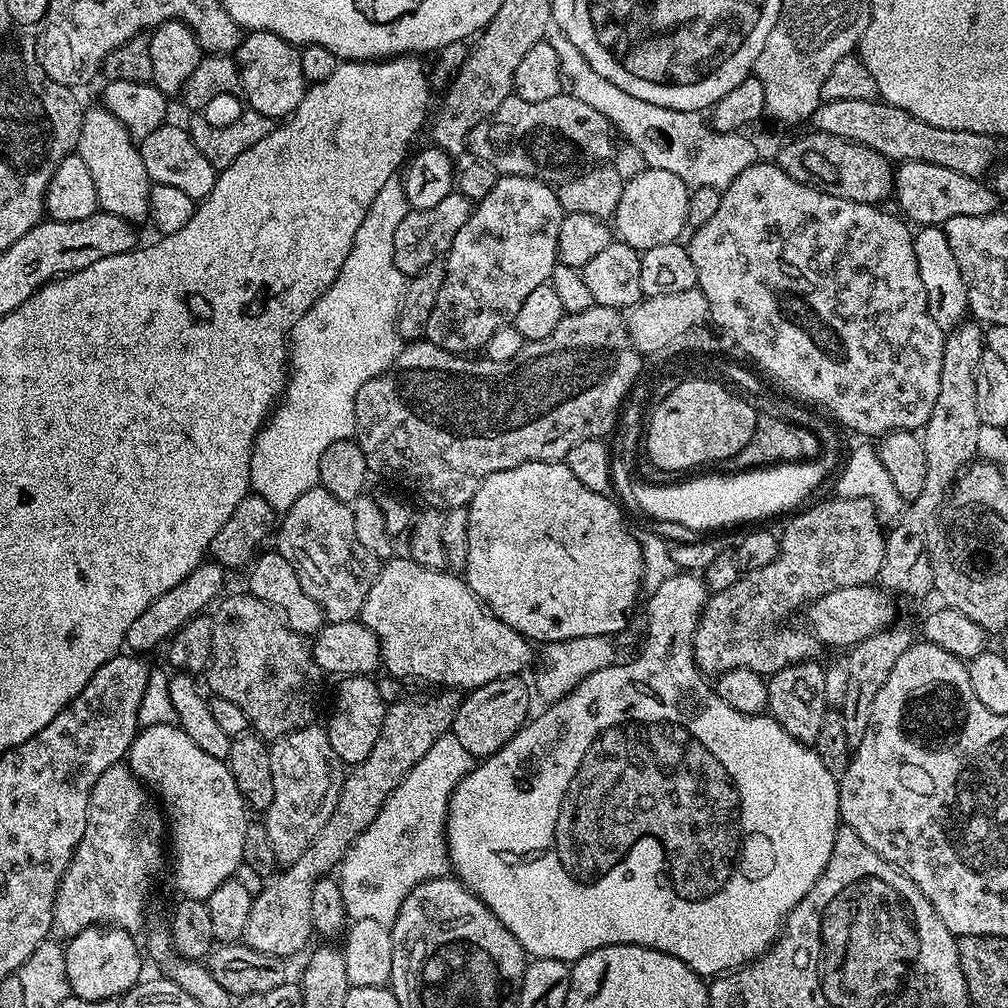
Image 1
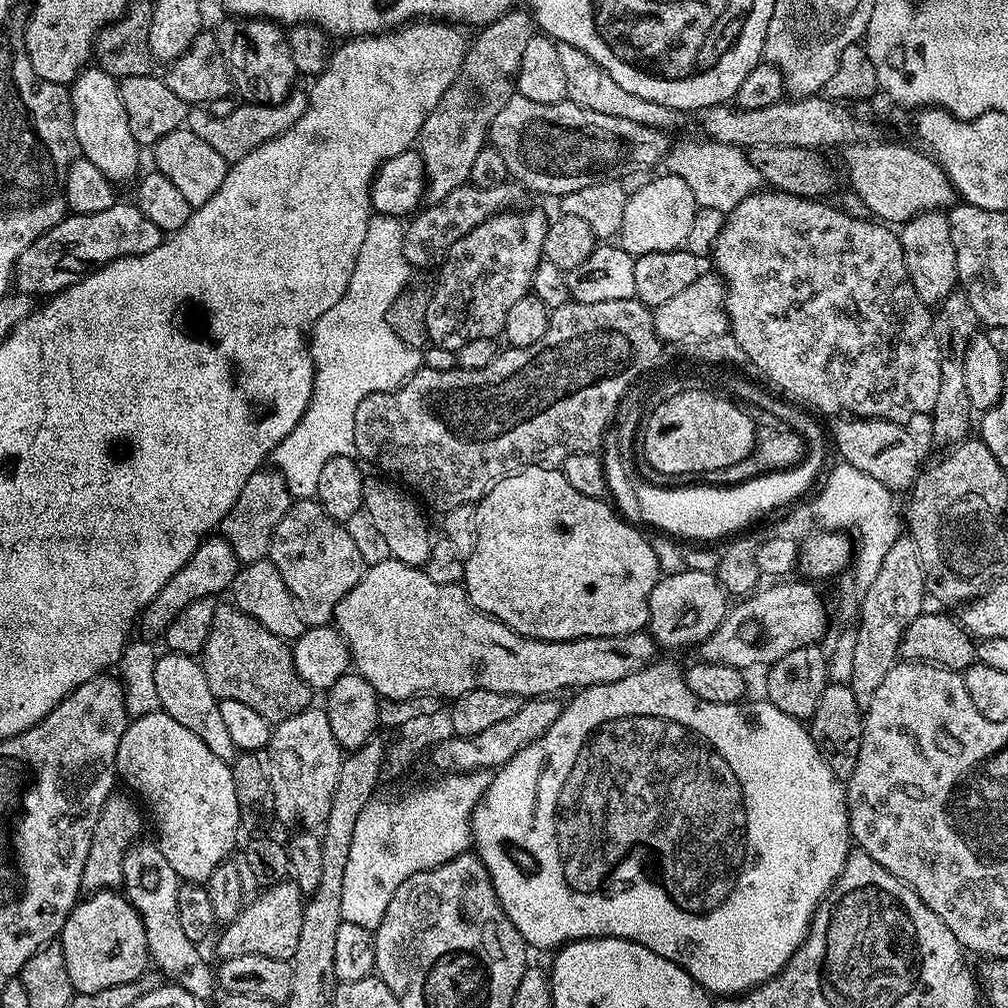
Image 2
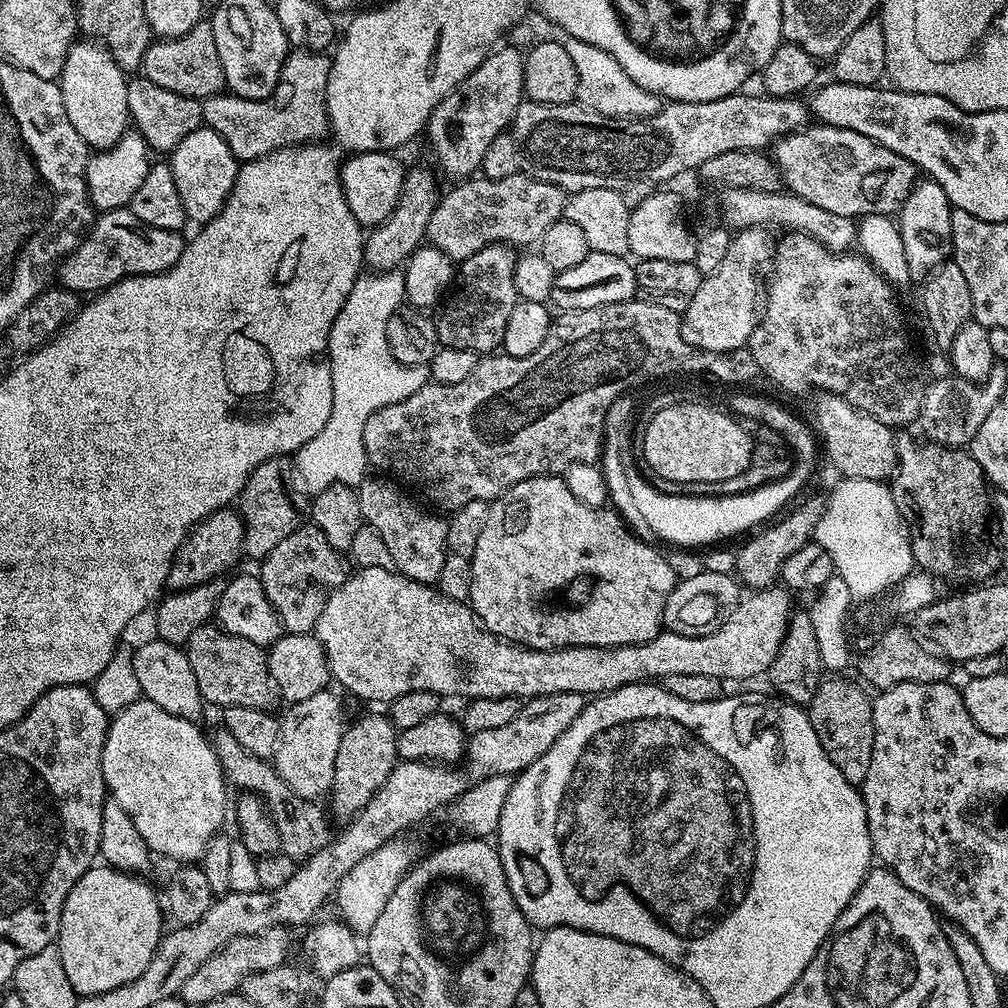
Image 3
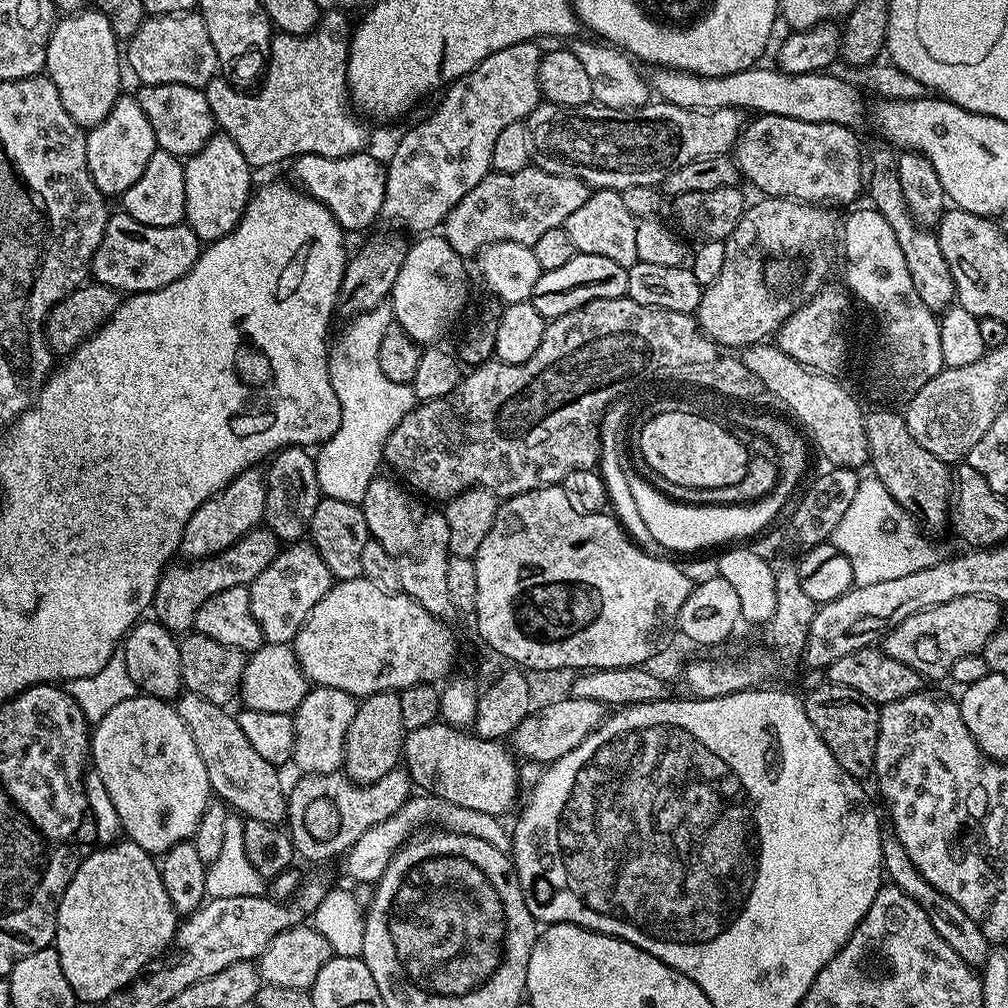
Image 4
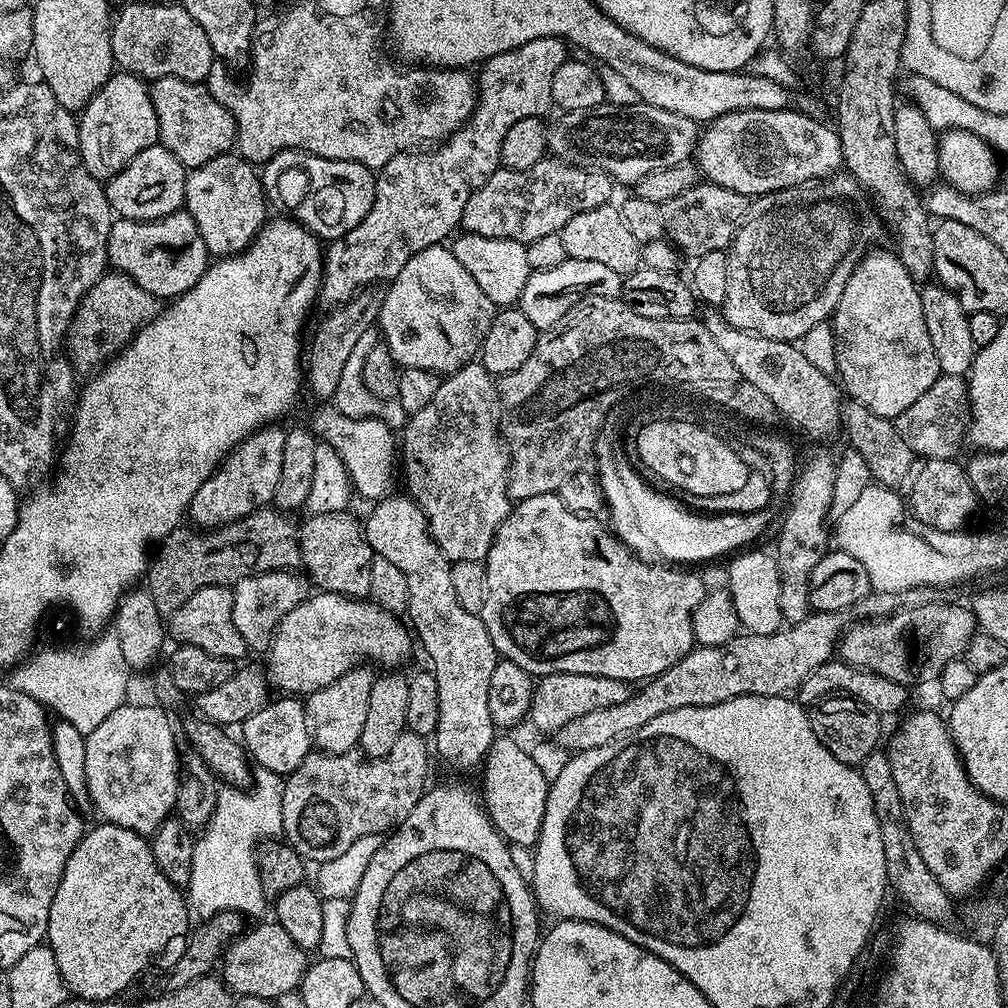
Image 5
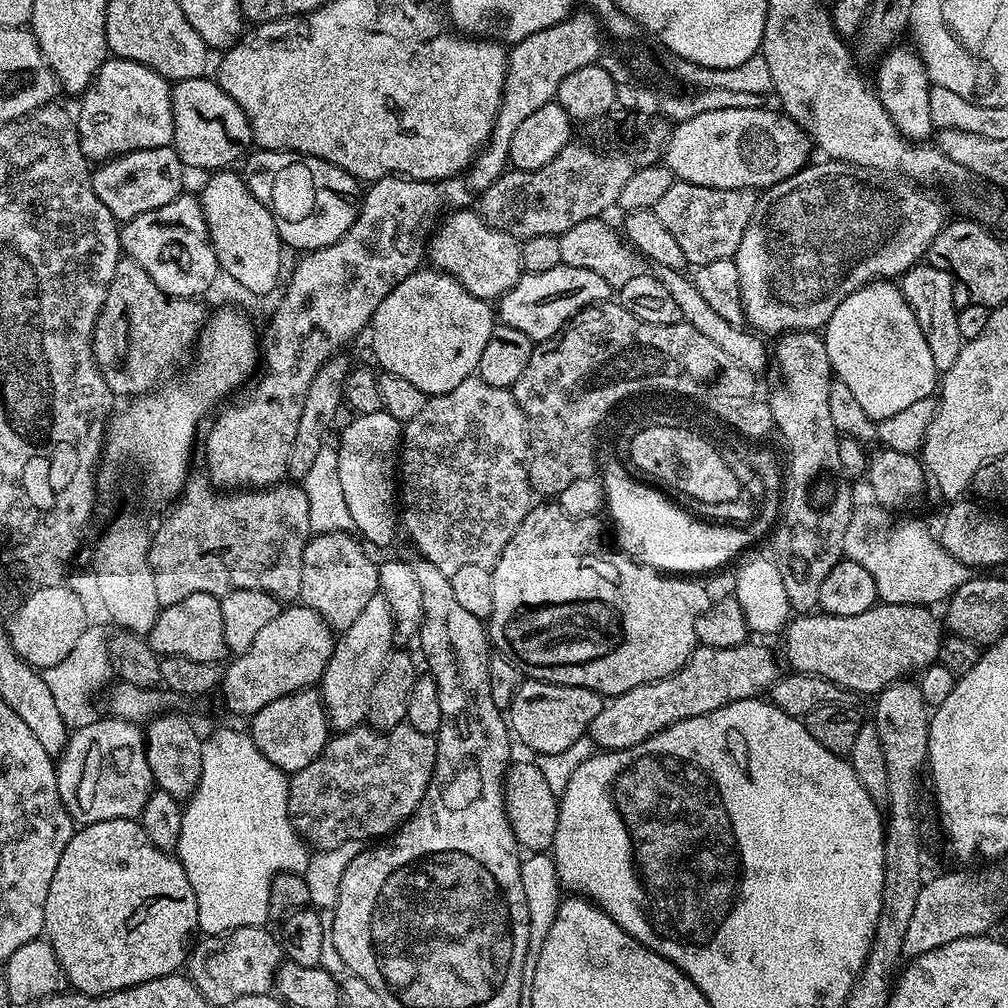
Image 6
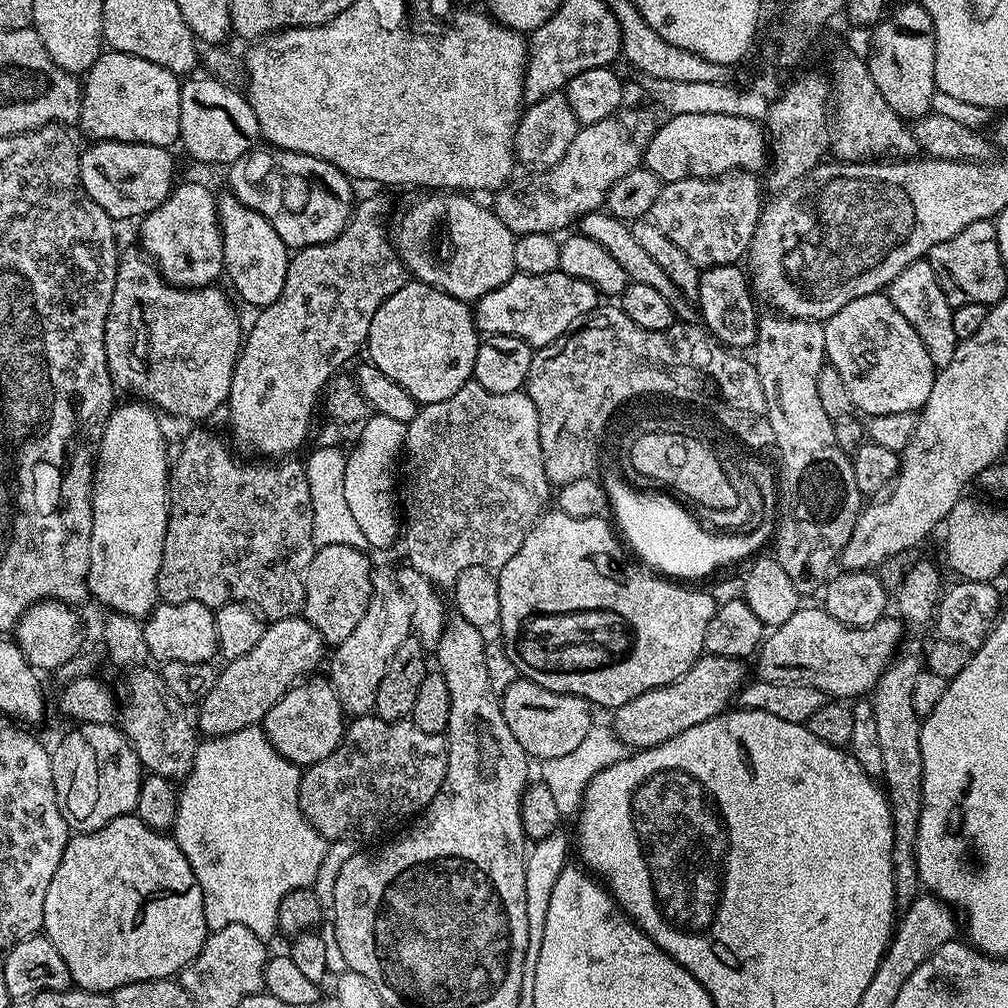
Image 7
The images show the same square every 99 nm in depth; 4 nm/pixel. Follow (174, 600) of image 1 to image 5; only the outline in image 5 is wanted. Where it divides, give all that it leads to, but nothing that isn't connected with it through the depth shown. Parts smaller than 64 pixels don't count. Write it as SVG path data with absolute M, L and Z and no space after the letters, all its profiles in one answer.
M265 426L251 432L225 456L212 476L198 486L198 494L194 494L188 507L188 516L197 529L220 528L254 514L254 510L267 508L275 501L278 478L282 478L282 450L286 446L285 429L276 427L280 426Z

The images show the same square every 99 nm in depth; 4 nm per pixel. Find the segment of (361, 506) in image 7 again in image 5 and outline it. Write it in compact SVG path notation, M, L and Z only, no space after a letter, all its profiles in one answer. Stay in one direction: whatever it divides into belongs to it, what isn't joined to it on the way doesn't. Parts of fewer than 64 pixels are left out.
M320 406L320 409L312 416L312 424L310 423L310 431L317 441L334 446L334 450L338 450L338 454L348 465L349 473L352 477L352 487L357 493L360 492L368 499L368 502L383 500L385 496L393 491L392 475L396 472L396 448L398 452L398 440L394 437L393 429L388 427L386 421L379 418L365 418L355 420L346 414L342 414L335 406Z

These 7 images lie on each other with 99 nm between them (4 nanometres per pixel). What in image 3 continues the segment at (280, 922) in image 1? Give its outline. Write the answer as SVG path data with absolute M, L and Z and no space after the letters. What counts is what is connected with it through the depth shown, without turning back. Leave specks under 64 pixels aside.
M287 927L271 928L260 933L259 936L239 936L230 942L222 950L218 950L186 982L180 987L178 996L185 1005L203 1006L206 1002L217 1000L220 996L231 996L239 989L245 976L261 972L262 970L274 970L285 963L288 956L288 932Z

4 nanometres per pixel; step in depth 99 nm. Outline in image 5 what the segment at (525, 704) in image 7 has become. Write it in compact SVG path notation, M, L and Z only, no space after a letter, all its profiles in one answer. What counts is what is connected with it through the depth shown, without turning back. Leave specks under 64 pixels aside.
M550 674L539 677L532 690L530 724L540 732L555 734L566 722L574 722L574 718L582 718L582 714L590 714L590 710L602 710L606 706L618 706L618 702L626 702L634 688L627 680L618 678L598 678L594 674Z

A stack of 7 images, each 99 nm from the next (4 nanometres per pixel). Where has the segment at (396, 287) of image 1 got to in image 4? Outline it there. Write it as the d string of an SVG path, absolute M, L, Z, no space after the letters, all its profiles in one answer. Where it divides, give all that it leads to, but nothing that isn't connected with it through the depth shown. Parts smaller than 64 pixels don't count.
M391 303L374 306L374 310L366 310L345 323L348 325L341 330L328 353L328 373L342 406L342 422L335 434L319 445L314 459L321 493L338 498L338 502L363 505L366 486L377 479L379 472L376 471L382 468L386 438L418 403L412 385L390 382L378 362L382 334L386 334L386 326L393 322Z

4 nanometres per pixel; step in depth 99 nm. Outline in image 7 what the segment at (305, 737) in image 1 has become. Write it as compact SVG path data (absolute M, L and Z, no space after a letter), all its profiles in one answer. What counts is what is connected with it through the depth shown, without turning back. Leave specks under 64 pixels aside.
M377 567L372 573L370 606L366 606L366 614L362 614L362 622L358 622L358 626L354 626L354 634L350 634L350 638L335 645L333 652L336 653L332 656L332 673L330 673L332 688L338 694L338 702L349 717L367 716L375 709L378 682L382 682L382 674L386 674L386 666L390 662L394 650L398 650L398 646L402 646L402 642L406 642L411 636L412 619L406 594L402 594L391 567L389 569Z

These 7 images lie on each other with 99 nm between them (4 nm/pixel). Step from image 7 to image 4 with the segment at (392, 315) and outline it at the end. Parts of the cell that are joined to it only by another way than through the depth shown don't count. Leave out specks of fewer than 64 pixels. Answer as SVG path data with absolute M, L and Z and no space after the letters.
M424 234L409 243L402 270L398 270L398 278L394 281L390 303L395 323L400 324L416 344L435 345L439 341L436 339L463 310L468 300L468 272L464 264L465 257L457 254L443 235Z

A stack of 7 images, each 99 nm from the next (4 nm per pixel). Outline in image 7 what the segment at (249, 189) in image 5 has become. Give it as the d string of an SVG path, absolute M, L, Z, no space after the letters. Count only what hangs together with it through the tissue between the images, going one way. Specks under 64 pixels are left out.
M221 195L217 199L216 209L220 215L224 272L236 287L235 295L253 304L256 310L270 306L282 294L282 286L286 286L286 270L290 259L288 245L278 238L278 230L274 230L267 218L258 214L258 210L250 210L250 206L236 196Z

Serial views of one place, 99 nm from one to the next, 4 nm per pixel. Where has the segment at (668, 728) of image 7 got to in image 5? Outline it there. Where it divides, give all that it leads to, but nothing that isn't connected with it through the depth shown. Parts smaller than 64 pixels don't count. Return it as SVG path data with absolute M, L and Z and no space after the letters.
M812 612L797 624L787 630L779 630L770 634L738 634L732 640L723 642L708 642L703 646L693 647L674 666L667 668L661 676L651 682L637 687L626 702L618 702L618 706L606 706L602 710L590 710L590 714L582 714L582 718L574 718L574 722L566 722L559 732L555 733L557 745L569 754L594 750L594 746L606 746L606 742L622 740L631 736L634 730L646 726L646 722L658 718L658 714L666 714L670 710L678 710L682 706L702 706L709 708L718 702L733 700L739 696L783 696L792 694L799 689L800 683L818 666L833 659L840 643L840 637L845 631L845 613L843 612Z

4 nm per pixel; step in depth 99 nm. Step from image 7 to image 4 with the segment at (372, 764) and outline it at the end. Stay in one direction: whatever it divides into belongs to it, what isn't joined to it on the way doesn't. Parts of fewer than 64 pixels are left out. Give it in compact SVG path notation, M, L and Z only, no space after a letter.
M398 766L386 778L378 778L373 784L356 784L344 775L343 771L331 772L325 776L310 776L307 774L299 777L301 780L291 786L287 793L287 819L286 828L290 833L295 851L305 856L308 860L332 860L335 856L343 857L370 826L378 826L378 822L386 822L397 812L402 805L413 795L414 783L403 767Z

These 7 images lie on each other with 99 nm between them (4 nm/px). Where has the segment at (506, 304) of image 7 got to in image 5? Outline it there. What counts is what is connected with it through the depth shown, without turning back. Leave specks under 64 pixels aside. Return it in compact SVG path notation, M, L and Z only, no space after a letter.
M566 259L562 262L562 266L554 266L554 270L533 272L522 290L518 307L522 314L526 314L526 318L530 318L530 322L534 322L537 330L547 330L557 327L572 309L588 296L619 297L621 292L622 278L614 274L610 266L604 265L603 262Z

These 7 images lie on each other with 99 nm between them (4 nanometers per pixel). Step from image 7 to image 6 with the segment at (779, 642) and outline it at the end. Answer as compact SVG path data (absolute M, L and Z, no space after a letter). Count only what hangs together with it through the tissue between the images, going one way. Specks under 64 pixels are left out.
M877 602L870 610L862 610L862 614L854 614L853 616L829 616L827 614L800 614L795 617L787 625L786 635L788 634L788 660L793 665L791 666L797 672L806 672L813 676L821 676L830 682L839 684L841 689L852 692L872 692L871 694L879 693L881 690L888 687L889 684L895 684L903 681L913 672L919 674L924 669L929 668L931 664L937 663L940 655L940 645L942 643L942 635L940 636L940 628L942 632L942 620L935 616L931 607L922 604L885 604Z

